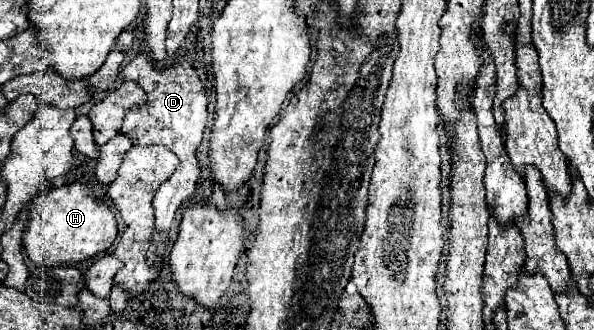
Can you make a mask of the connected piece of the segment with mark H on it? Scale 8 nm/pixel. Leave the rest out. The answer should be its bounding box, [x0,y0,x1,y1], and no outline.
[22,181,118,266]

